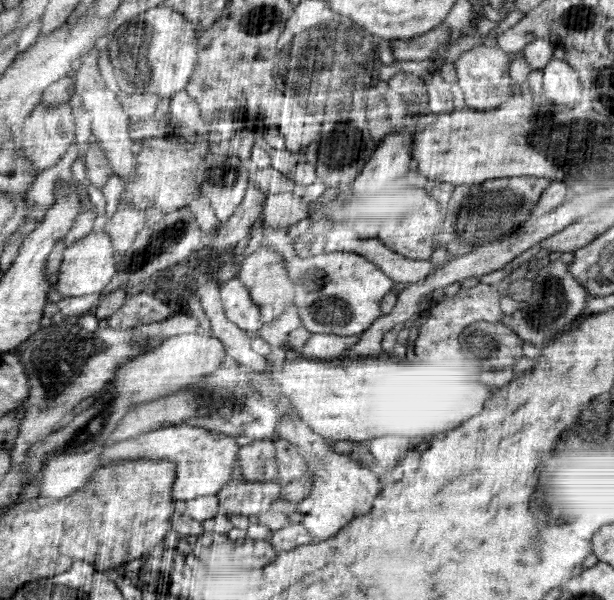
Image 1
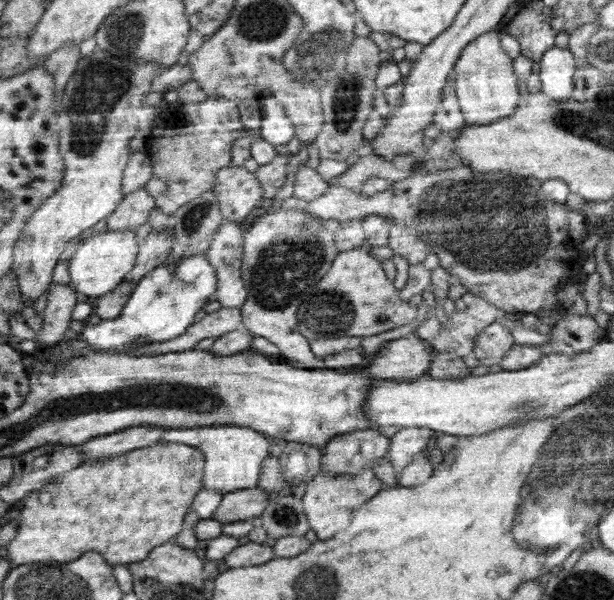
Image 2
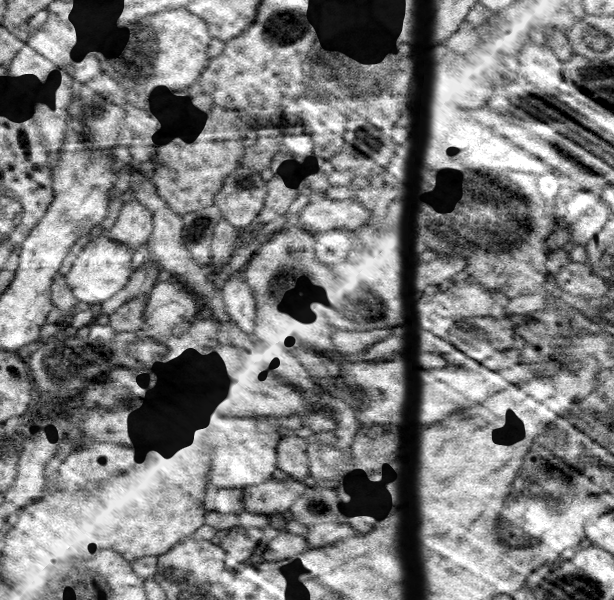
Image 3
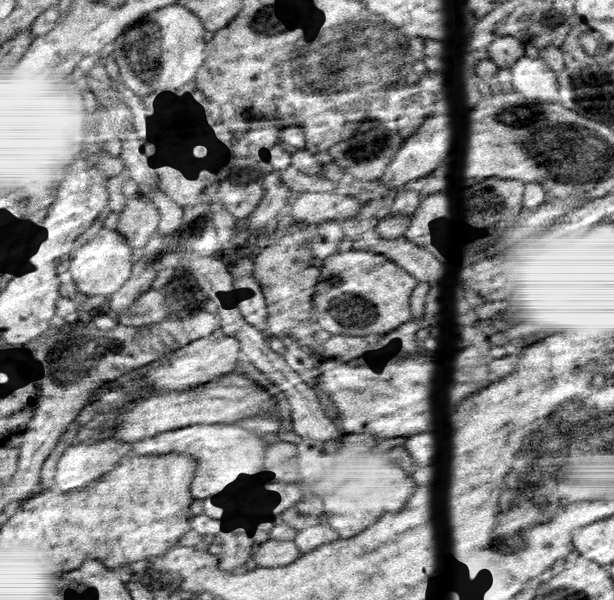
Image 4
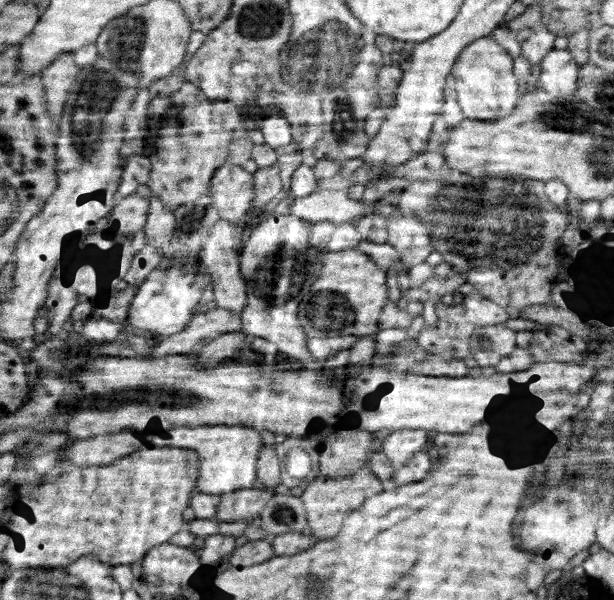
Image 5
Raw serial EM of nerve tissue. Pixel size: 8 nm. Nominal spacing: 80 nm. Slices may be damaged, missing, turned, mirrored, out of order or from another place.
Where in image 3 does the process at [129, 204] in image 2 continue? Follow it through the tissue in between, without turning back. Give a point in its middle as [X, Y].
[135, 222]

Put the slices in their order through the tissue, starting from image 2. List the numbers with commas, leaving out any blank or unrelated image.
2, 5, 3, 4, 1

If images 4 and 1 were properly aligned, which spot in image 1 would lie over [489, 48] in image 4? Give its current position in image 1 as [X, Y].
[524, 47]

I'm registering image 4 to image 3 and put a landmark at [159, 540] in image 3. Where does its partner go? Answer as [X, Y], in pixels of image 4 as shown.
[146, 546]

